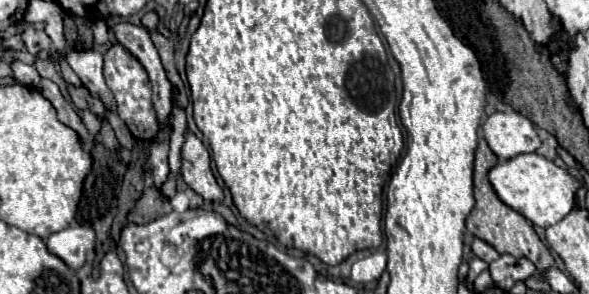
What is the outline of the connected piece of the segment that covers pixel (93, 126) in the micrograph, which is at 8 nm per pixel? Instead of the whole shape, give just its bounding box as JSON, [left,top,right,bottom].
[81,111,101,137]

